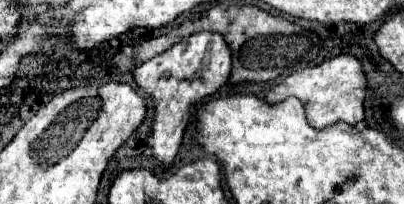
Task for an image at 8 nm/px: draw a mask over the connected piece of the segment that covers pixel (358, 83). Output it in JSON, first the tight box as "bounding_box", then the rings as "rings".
{"bounding_box":[264,54,368,130],"rings":[[[340,54],[330,60],[324,60],[314,68],[304,68],[300,72],[290,74],[284,82],[276,84],[264,98],[270,104],[276,104],[288,96],[296,96],[304,104],[308,124],[312,128],[322,130],[334,122],[346,122],[350,126],[356,126],[358,122],[362,122],[366,88],[368,88],[368,80],[362,70],[362,64],[352,54]]]}

